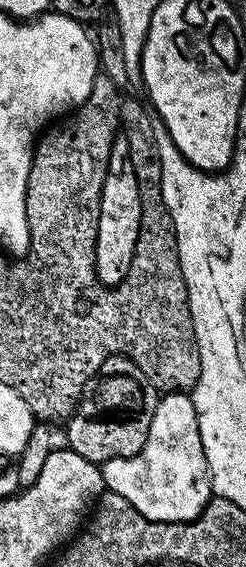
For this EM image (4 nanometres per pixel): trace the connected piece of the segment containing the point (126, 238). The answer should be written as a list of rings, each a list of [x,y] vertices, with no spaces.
[[[119,133],[113,138],[103,177],[103,189],[99,193],[95,269],[98,281],[105,287],[117,287],[131,269],[134,253],[143,239],[141,218],[144,217],[145,210],[147,210],[145,196],[139,189],[137,167],[131,161],[131,149],[127,145],[127,137],[124,133]]]

